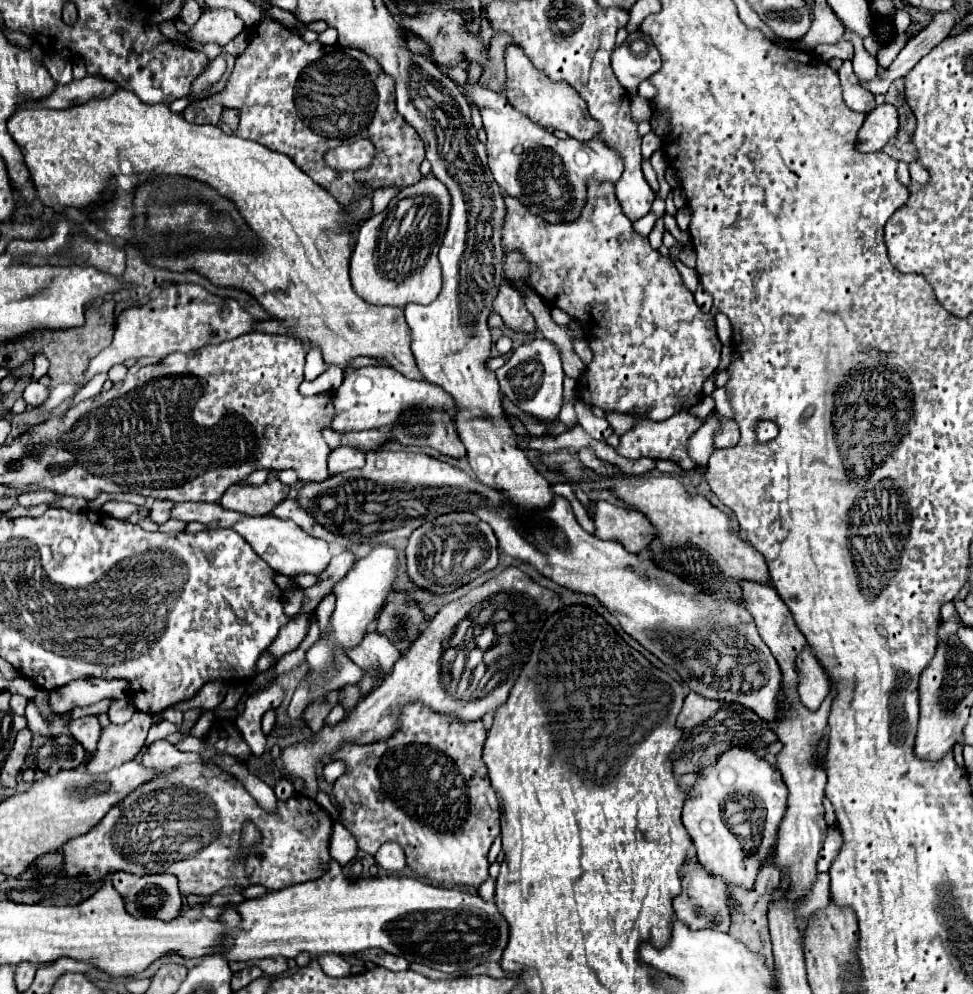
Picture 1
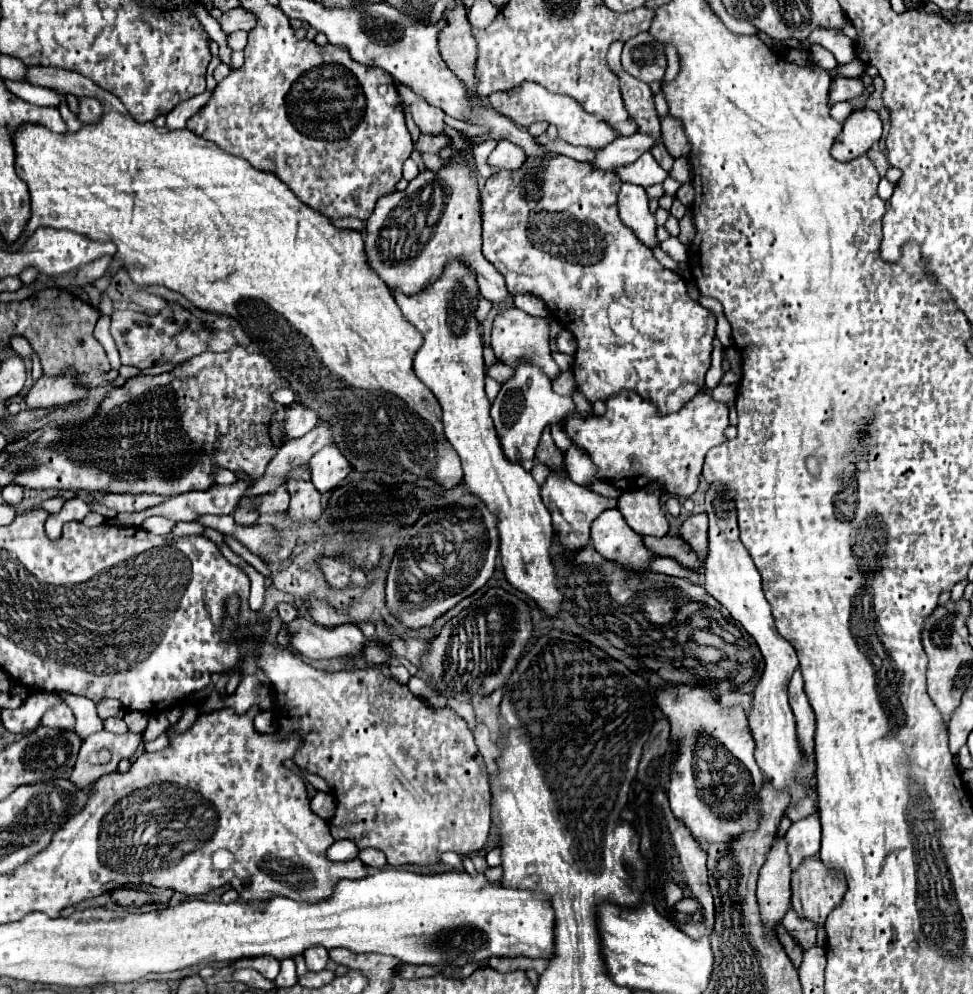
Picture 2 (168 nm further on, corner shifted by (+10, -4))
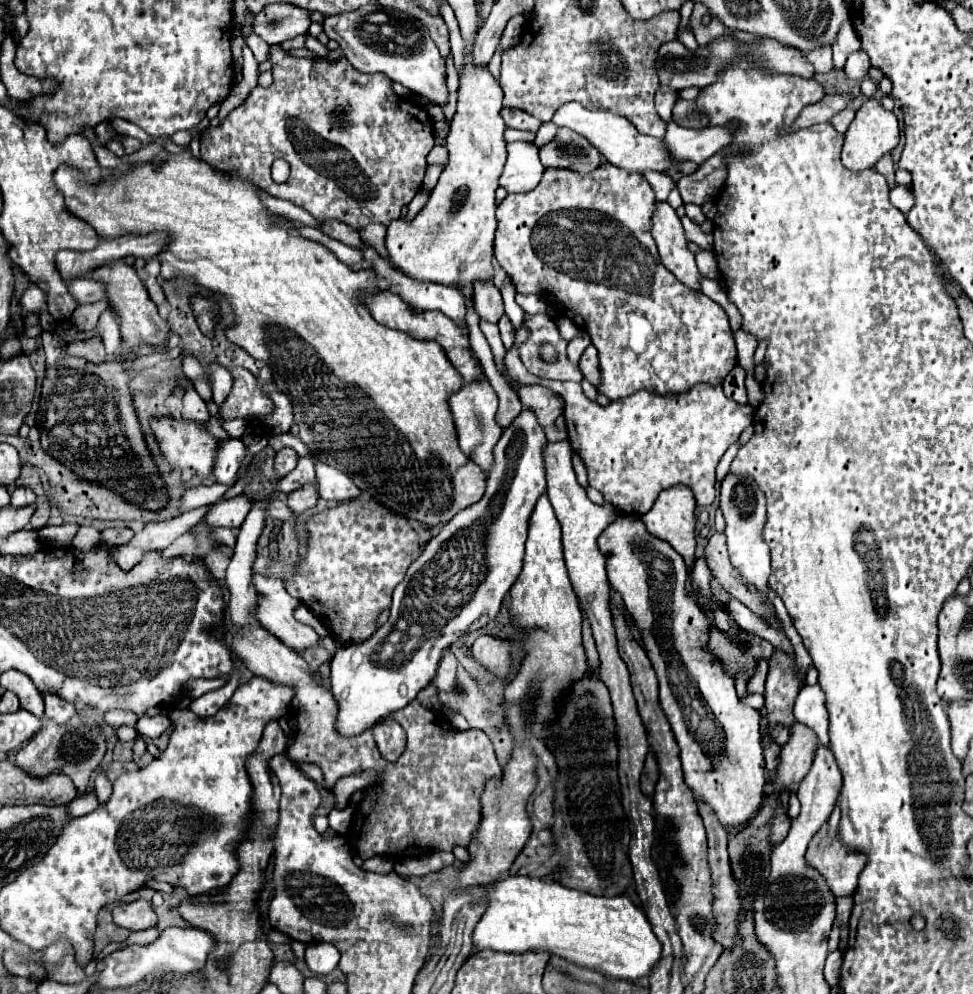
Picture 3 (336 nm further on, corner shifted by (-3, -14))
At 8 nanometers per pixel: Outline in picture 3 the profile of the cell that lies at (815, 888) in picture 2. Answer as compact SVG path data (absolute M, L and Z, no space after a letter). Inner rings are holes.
M827 824L821 826L811 840L805 860L825 878L835 898L851 896L855 892L857 878L865 866L863 854L853 854L839 842L839 838L827 838Z

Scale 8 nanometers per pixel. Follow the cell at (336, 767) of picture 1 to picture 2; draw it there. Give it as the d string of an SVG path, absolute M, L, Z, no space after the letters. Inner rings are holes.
M318 792L318 794L312 798L310 806L312 806L314 814L320 816L322 820L330 820L330 816L334 816L334 808L336 808L334 798L332 798L330 794L324 794L324 792Z

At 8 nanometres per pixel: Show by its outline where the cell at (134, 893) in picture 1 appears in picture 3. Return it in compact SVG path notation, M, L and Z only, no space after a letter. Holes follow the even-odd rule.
M135 900L131 904L117 906L113 910L113 920L117 926L129 928L129 930L145 930L157 924L157 914L153 912L153 906L145 900Z

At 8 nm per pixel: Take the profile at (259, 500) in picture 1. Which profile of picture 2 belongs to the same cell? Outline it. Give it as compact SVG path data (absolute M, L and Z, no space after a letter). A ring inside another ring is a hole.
M286 486L278 488L276 492L270 492L260 498L260 514L276 514L276 512L286 512L290 504L290 494L286 492Z

